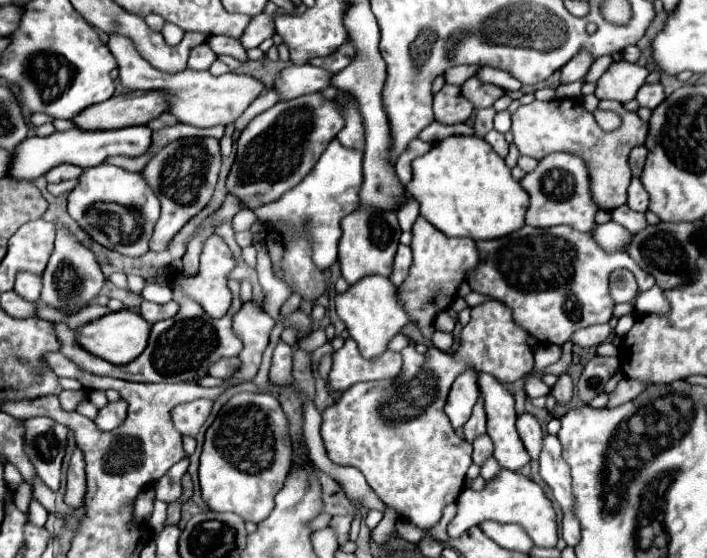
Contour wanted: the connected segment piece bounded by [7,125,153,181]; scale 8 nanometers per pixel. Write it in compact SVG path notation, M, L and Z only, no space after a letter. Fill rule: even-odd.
M125 127L125 129L113 129L113 131L81 131L81 129L69 129L69 131L55 131L49 137L27 137L19 147L15 147L11 155L11 167L7 171L9 179L19 181L35 181L37 177L45 175L51 167L71 163L77 167L95 167L101 165L107 157L113 155L125 155L125 157L139 157L143 155L151 145L151 129L149 127Z

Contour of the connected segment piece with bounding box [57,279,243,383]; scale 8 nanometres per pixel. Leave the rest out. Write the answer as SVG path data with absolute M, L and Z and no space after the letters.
M233 279L229 289L233 293L233 303L221 319L209 317L199 303L187 299L185 295L173 293L173 301L177 301L181 305L179 313L171 319L153 323L147 349L135 361L131 361L127 365L111 365L111 363L87 353L85 349L81 349L75 341L75 331L71 331L63 321L57 323L57 335L63 345L61 353L67 355L71 361L75 361L79 367L83 367L95 375L111 375L111 377L117 377L123 381L135 381L135 383L183 383L183 381L195 383L207 375L207 371L213 363L217 363L223 357L237 357L243 349L243 343L239 341L239 337L235 337L235 333L231 329L231 319L243 305L239 299L239 281Z

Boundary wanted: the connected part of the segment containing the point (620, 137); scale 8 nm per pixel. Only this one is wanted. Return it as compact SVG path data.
M553 99L547 103L533 101L529 105L521 105L513 113L513 127L511 133L515 137L515 145L521 155L543 159L549 153L565 151L573 153L585 159L591 175L591 193L599 209L611 211L627 201L627 187L631 181L629 171L629 151L637 145L645 143L647 137L647 123L639 119L637 113L623 109L617 101L599 101L599 109L603 111L615 111L621 115L621 127L607 133L603 131L593 113L587 111L579 101L575 99Z

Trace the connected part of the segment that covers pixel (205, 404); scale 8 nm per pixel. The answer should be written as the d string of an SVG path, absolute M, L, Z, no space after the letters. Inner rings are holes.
M209 399L181 403L171 411L171 421L183 435L195 437L199 433L201 425L205 423L205 419L209 417L211 407L213 407L213 401L209 401Z

